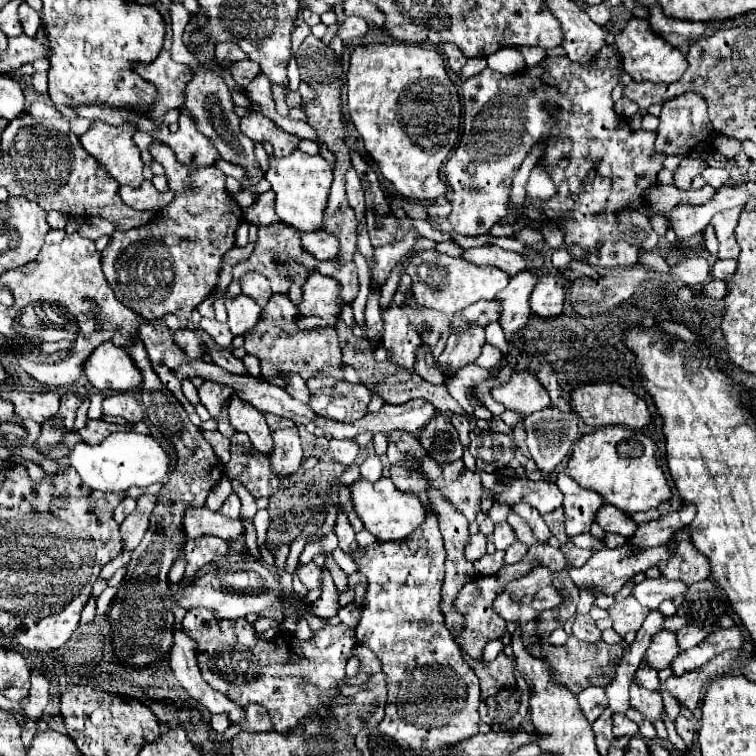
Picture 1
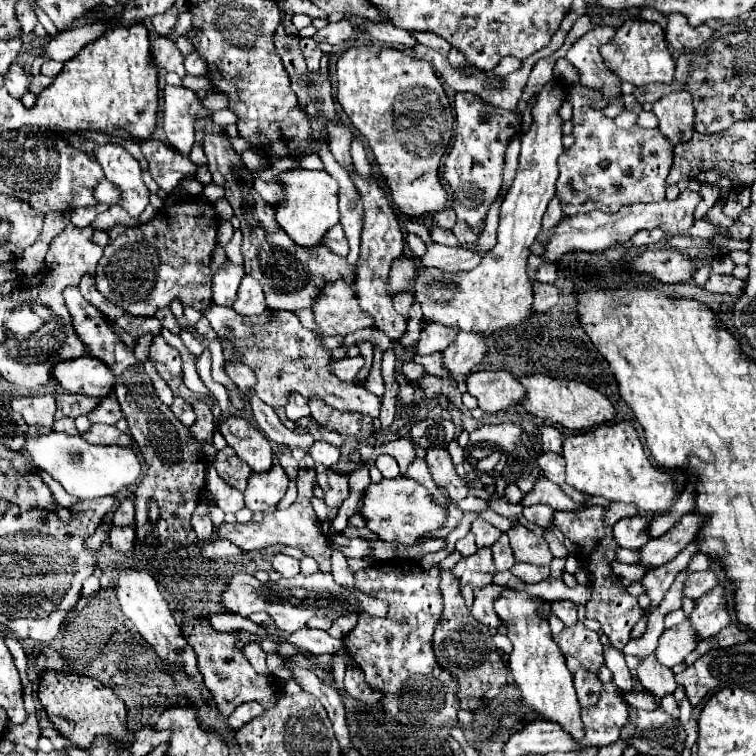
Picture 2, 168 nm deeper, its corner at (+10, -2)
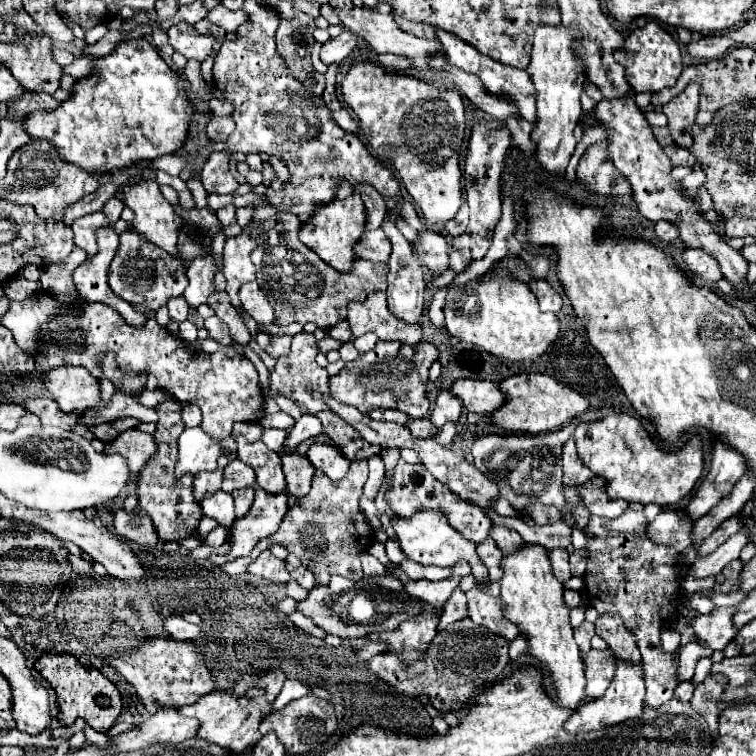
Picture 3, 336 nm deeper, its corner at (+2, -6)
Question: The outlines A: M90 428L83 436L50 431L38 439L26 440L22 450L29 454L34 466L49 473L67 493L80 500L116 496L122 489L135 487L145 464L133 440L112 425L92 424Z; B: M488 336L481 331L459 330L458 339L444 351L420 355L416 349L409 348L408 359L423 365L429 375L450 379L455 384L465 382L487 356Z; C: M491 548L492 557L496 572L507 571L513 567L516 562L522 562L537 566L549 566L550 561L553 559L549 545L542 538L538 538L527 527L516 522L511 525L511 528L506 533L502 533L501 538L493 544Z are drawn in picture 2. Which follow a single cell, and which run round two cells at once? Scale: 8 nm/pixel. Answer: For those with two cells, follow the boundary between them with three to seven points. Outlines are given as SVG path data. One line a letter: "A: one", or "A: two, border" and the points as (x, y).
A: two, border (82, 438), (91, 444), (119, 443), (132, 445)
B: two, border (442, 352), (442, 362), (448, 368), (452, 379)
C: two, border (506, 533), (505, 535), (516, 561)

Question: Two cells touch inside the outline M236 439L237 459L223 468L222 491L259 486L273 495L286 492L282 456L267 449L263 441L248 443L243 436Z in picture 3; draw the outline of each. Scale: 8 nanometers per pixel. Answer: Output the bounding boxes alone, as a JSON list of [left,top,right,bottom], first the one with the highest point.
[[237,436,287,494],[222,458,256,492]]

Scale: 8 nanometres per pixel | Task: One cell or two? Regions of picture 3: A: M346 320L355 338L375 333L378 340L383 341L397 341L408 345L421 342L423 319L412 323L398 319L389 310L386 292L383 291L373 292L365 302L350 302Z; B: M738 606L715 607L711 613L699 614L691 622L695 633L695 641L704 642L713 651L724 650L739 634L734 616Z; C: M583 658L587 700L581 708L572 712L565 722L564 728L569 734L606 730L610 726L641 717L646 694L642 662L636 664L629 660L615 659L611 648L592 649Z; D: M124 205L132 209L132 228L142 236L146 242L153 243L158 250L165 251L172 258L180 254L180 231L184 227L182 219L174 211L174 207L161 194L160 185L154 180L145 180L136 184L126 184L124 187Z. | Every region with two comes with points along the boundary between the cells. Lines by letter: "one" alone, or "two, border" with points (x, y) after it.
A: one
B: one
C: two, border (615, 659), (614, 675), (603, 694), (593, 699), (587, 699)
D: one

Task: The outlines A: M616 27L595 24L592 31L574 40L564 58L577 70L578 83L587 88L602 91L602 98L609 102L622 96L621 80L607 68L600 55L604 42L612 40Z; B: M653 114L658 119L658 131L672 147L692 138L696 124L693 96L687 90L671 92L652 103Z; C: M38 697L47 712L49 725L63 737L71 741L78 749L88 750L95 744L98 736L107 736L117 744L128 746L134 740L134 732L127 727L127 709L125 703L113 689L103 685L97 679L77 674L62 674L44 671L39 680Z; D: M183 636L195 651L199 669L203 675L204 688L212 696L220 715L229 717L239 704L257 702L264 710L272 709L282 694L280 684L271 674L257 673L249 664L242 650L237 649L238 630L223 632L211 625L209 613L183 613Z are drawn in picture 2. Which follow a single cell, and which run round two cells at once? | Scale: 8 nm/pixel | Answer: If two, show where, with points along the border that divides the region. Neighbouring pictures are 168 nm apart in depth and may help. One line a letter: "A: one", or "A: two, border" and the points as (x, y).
A: one
B: one
C: one
D: one

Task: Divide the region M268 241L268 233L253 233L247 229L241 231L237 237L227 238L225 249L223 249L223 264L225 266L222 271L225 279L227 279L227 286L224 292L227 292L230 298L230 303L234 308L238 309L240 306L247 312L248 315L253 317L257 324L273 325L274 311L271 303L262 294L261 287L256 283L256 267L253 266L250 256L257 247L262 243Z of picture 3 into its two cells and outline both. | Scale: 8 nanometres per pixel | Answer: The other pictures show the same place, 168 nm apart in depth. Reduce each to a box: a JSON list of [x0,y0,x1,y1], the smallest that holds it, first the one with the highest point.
[[222,229,268,308],[238,281,273,325]]

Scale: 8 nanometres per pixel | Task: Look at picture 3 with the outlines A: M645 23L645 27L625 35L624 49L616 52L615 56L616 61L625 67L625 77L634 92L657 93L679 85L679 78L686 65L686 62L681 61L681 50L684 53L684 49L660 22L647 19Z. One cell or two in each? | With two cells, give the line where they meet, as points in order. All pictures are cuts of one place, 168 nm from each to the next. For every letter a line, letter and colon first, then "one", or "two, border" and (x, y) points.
A: one

